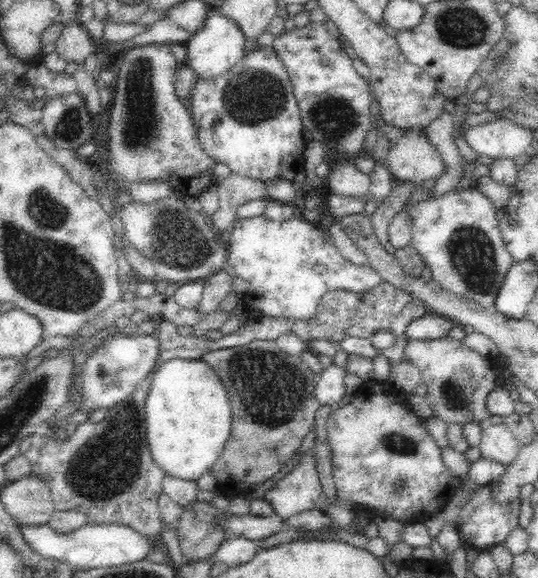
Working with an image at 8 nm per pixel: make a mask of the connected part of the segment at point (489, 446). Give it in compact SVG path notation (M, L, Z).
M488 424L482 431L479 451L481 459L492 459L508 467L520 453L521 447L521 442L505 424Z

